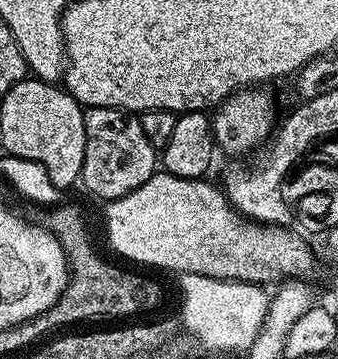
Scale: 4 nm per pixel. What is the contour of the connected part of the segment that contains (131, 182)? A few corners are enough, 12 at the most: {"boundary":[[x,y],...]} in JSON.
{"boundary":[[85,109],[80,180],[108,203],[143,187],[158,150],[140,116]]}

